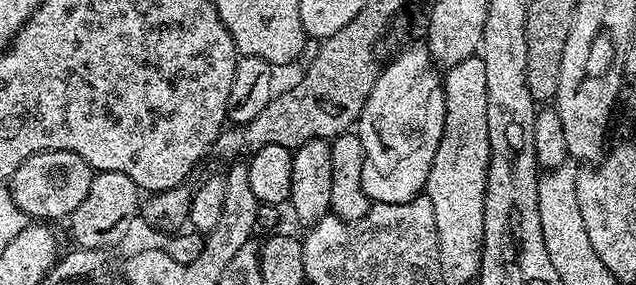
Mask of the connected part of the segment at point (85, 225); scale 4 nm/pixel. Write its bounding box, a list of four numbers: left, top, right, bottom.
[67,171,142,251]

